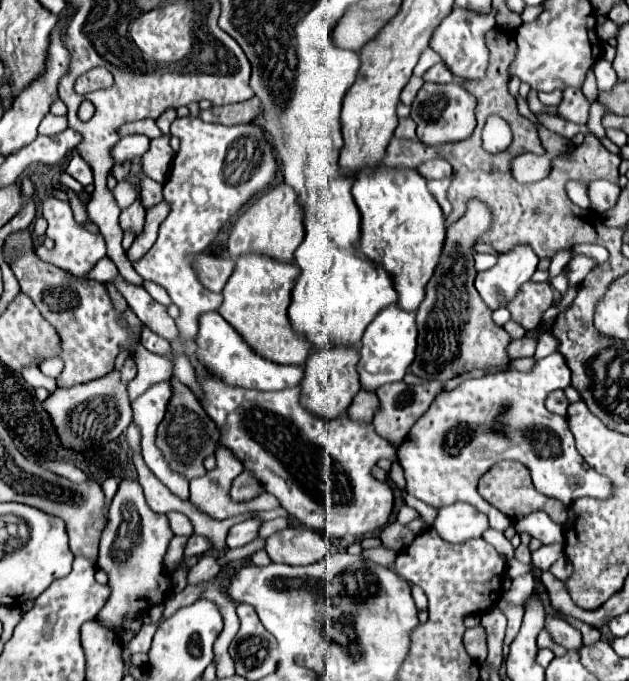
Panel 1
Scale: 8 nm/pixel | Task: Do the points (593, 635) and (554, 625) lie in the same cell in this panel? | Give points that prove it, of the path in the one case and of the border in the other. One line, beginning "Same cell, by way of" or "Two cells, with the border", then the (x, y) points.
Two cells, with the border (565, 618), (565, 620), (568, 623), (570, 623), (570, 625), (577, 627), (578, 631), (582, 633), (583, 645)

